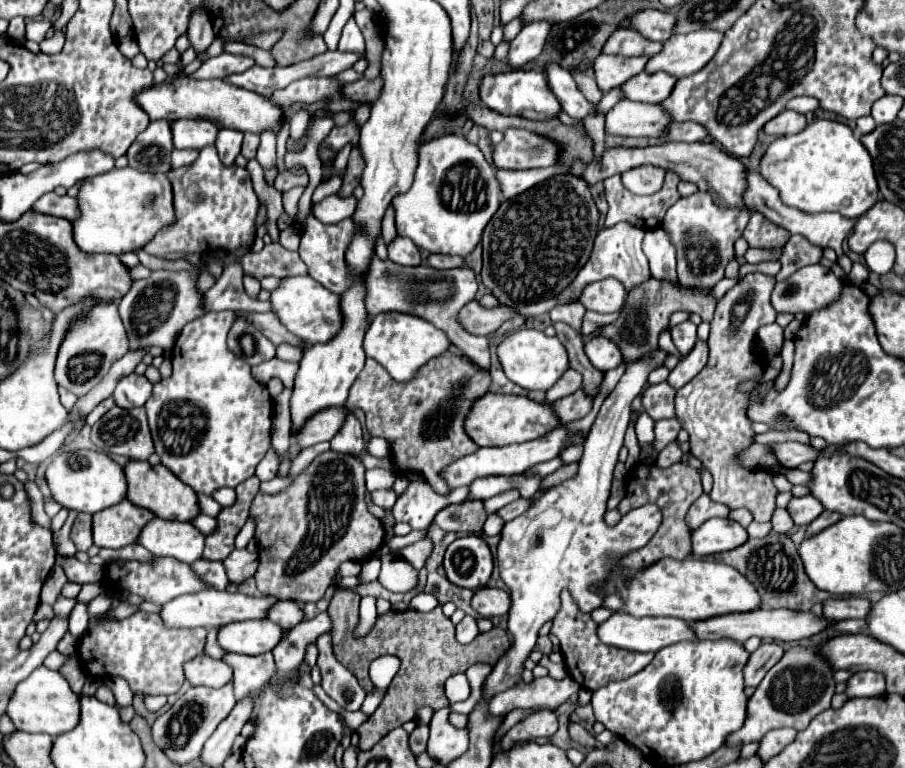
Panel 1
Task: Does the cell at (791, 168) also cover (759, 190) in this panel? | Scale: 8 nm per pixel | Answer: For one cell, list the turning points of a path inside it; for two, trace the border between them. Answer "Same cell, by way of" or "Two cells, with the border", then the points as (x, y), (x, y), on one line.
Two cells, with the border (758, 171), (772, 187), (775, 187), (780, 192), (781, 200), (786, 205), (806, 213), (836, 212), (846, 219), (853, 219)

